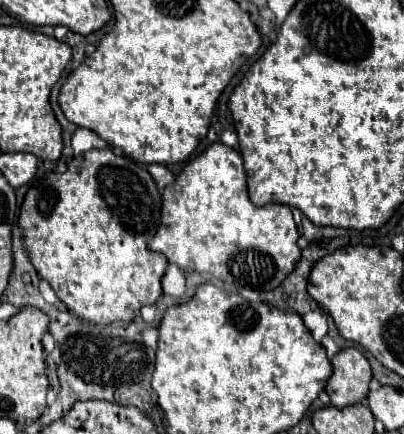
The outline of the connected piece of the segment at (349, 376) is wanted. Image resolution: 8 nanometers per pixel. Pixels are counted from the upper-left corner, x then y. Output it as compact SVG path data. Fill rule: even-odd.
M345 348L331 358L333 374L325 386L331 404L347 408L359 404L369 394L369 382L373 378L367 358L357 348Z

